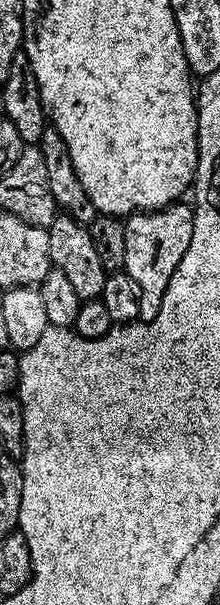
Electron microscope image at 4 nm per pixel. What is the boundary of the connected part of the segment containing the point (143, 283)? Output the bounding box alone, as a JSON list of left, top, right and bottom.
[123,201,196,321]

